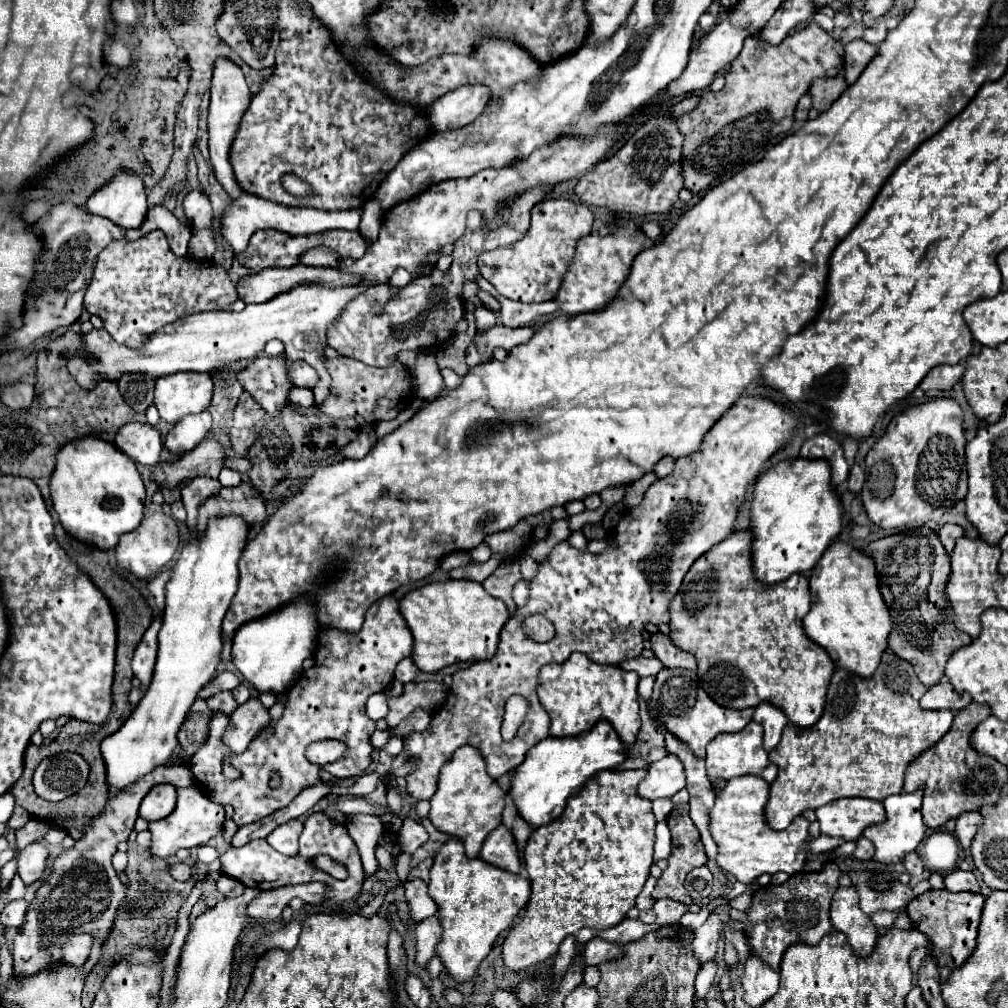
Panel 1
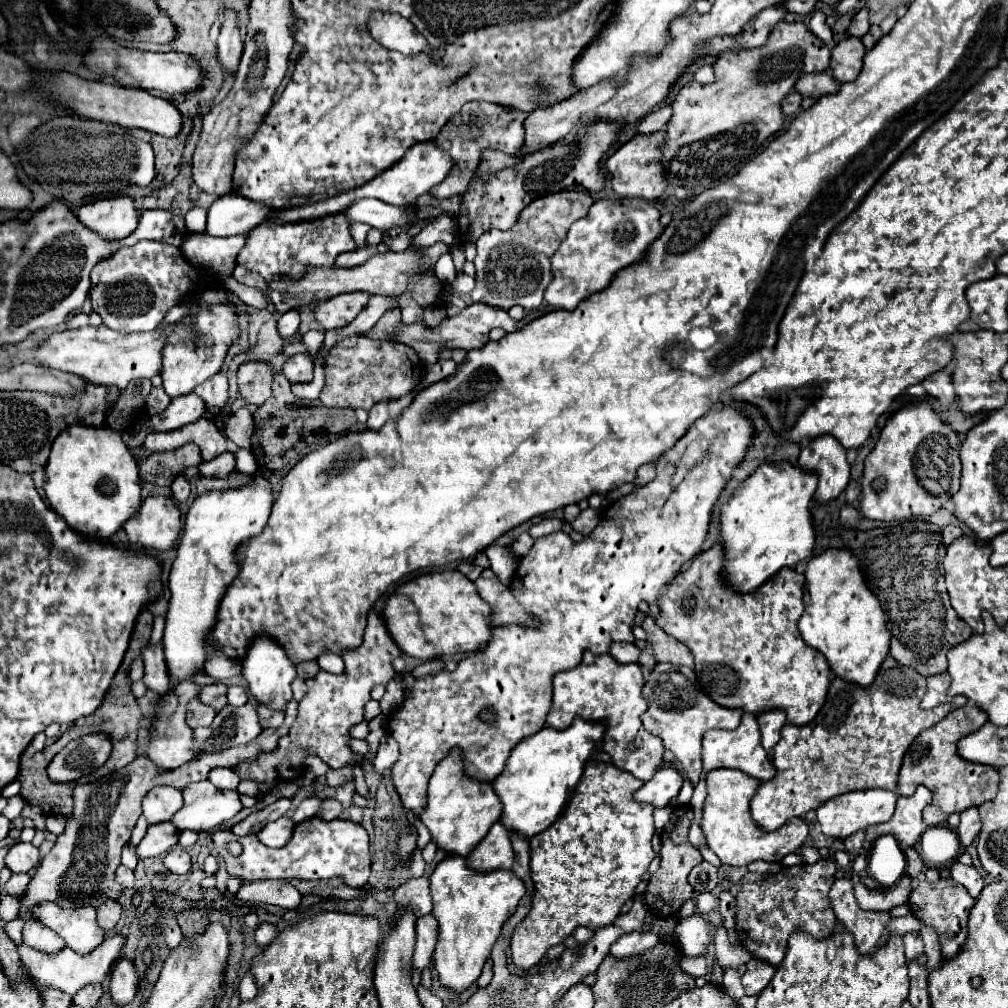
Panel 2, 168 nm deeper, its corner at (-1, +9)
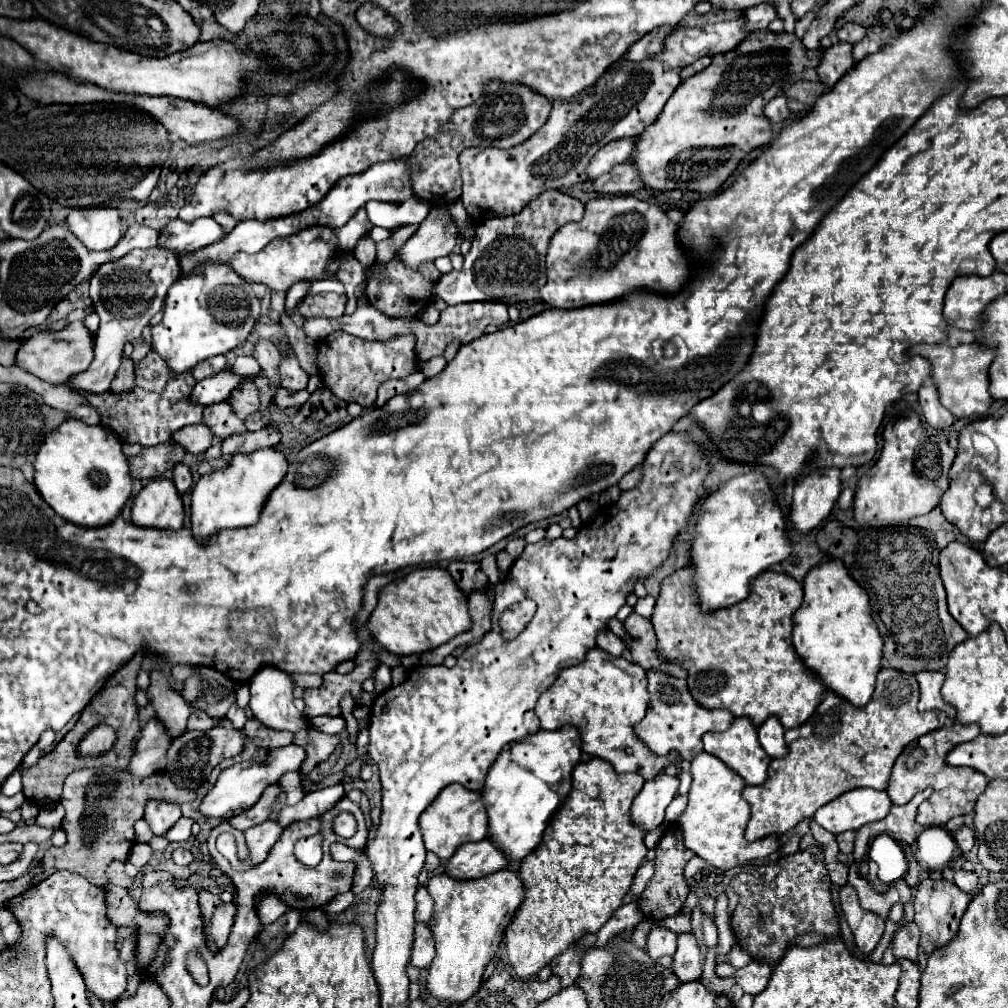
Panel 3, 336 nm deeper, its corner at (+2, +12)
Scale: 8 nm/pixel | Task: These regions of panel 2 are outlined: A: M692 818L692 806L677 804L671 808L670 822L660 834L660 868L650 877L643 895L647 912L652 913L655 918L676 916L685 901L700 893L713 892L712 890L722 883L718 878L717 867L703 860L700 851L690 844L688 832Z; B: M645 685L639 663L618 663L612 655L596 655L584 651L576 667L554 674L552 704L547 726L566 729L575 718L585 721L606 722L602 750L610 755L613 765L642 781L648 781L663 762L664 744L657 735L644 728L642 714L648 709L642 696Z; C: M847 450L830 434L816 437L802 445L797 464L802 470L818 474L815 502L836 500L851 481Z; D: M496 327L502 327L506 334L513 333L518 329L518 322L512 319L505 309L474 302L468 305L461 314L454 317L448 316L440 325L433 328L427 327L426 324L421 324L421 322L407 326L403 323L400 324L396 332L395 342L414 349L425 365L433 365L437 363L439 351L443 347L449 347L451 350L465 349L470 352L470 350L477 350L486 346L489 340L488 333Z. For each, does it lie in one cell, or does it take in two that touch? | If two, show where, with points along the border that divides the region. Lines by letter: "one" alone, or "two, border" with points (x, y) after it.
A: two, border (703, 860), (696, 864), (687, 876), (687, 882), (695, 894)
B: one
C: one
D: one

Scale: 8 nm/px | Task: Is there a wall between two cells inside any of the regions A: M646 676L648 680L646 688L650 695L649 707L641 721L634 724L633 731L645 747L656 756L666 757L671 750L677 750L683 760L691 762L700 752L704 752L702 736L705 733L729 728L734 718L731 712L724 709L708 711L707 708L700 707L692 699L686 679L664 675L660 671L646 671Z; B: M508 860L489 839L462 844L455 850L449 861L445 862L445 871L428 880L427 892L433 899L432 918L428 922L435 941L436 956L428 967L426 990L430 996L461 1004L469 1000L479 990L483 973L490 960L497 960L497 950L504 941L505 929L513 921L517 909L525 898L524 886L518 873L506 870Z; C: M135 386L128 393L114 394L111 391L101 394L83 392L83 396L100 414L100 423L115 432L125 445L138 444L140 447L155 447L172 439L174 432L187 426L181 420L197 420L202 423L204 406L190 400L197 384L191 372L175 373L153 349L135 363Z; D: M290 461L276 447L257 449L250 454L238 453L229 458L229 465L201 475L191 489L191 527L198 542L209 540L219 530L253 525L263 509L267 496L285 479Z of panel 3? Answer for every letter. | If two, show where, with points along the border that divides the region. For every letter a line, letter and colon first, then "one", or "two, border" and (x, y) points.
A: one
B: two, border (505, 869), (498, 869), (475, 879), (454, 879), (447, 873), (443, 873)
C: one
D: one

